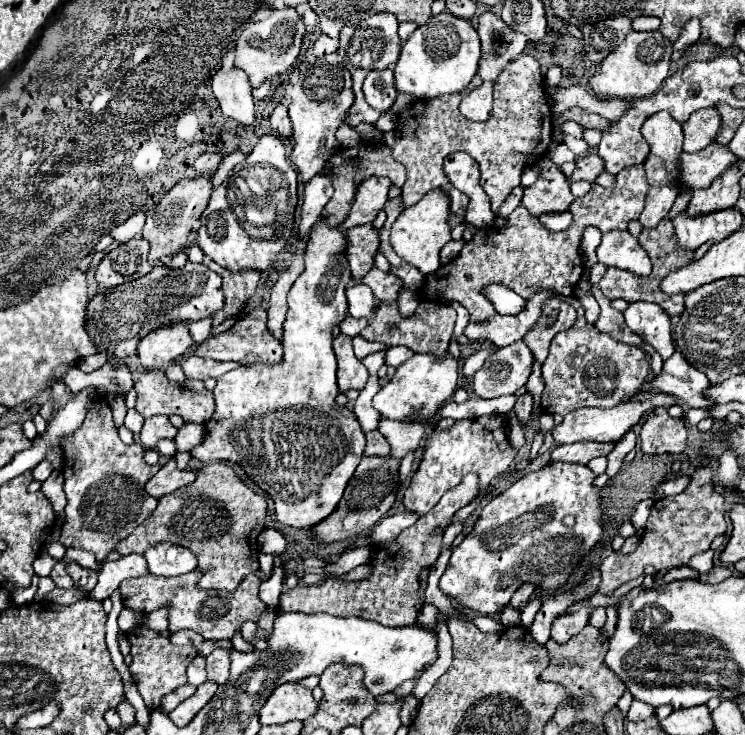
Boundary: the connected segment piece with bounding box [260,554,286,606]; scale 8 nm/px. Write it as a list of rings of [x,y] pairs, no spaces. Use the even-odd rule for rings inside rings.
[[[274,554],[274,568],[272,576],[262,582],[260,586],[260,600],[264,600],[268,606],[276,606],[282,594],[282,584],[284,584],[284,570],[282,570],[282,556]]]

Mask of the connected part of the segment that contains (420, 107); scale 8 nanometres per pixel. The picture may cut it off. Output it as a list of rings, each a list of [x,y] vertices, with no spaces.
[[[518,56],[504,68],[494,84],[494,110],[486,122],[470,122],[458,110],[458,96],[440,96],[432,100],[418,100],[398,114],[396,136],[392,144],[392,156],[402,162],[408,170],[406,184],[402,188],[402,204],[414,206],[424,198],[426,192],[442,188],[450,194],[450,210],[456,216],[466,216],[468,196],[452,186],[442,170],[442,162],[450,152],[464,150],[480,164],[480,184],[490,196],[492,212],[498,216],[500,206],[508,194],[520,186],[522,172],[528,164],[540,160],[552,142],[552,120],[546,112],[550,110],[544,74],[540,62],[534,56]]]

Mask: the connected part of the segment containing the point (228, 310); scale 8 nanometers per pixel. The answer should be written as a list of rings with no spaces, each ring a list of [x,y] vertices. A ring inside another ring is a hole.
[[[208,258],[204,260],[204,264],[222,276],[222,290],[226,296],[224,308],[220,308],[212,316],[212,326],[220,326],[224,320],[230,320],[234,316],[242,316],[246,312],[250,296],[256,294],[260,274],[258,272],[228,272]]]

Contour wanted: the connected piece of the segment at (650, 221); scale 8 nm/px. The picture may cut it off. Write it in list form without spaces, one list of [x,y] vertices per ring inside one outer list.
[[[650,186],[644,212],[638,218],[640,224],[654,228],[662,218],[668,216],[674,200],[676,200],[676,190],[672,186]]]

